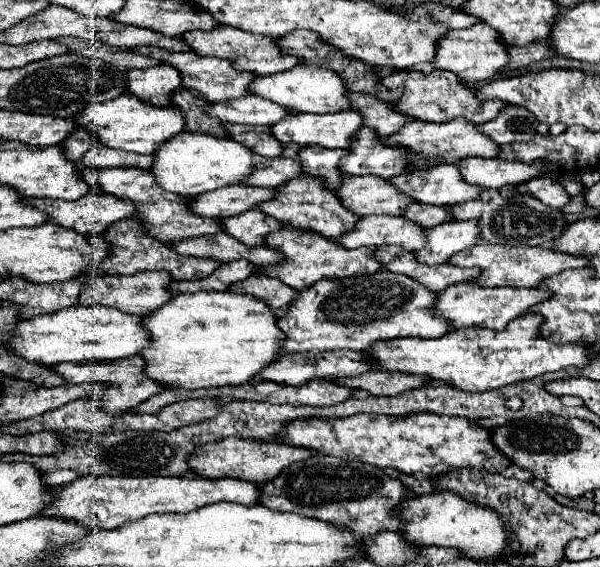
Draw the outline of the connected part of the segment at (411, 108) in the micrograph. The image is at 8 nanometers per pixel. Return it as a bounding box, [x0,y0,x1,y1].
[381,69,507,123]

